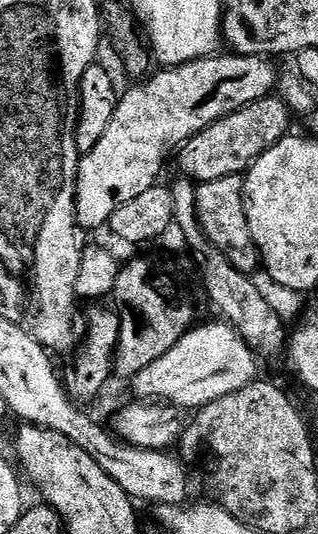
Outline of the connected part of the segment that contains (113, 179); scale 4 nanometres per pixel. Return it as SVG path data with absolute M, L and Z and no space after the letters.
M217 53L209 55L207 59L157 70L157 75L153 74L143 85L132 85L136 87L130 88L125 95L123 92L117 98L114 117L110 125L106 125L106 133L102 133L98 145L94 145L90 153L80 157L76 178L77 224L88 231L96 231L99 227L107 228L114 213L118 213L118 209L122 209L126 201L134 201L134 197L146 193L146 189L157 186L159 179L156 178L172 150L175 152L182 148L188 140L219 119L250 106L252 102L271 96L276 91L276 67L272 63L275 62L259 55Z

